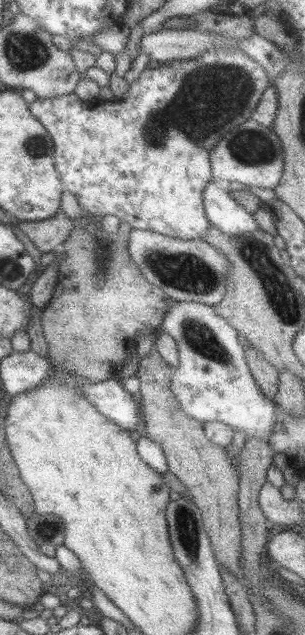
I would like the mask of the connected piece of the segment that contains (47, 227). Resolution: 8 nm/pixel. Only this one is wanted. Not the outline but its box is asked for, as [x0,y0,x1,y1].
[18,210,74,253]

